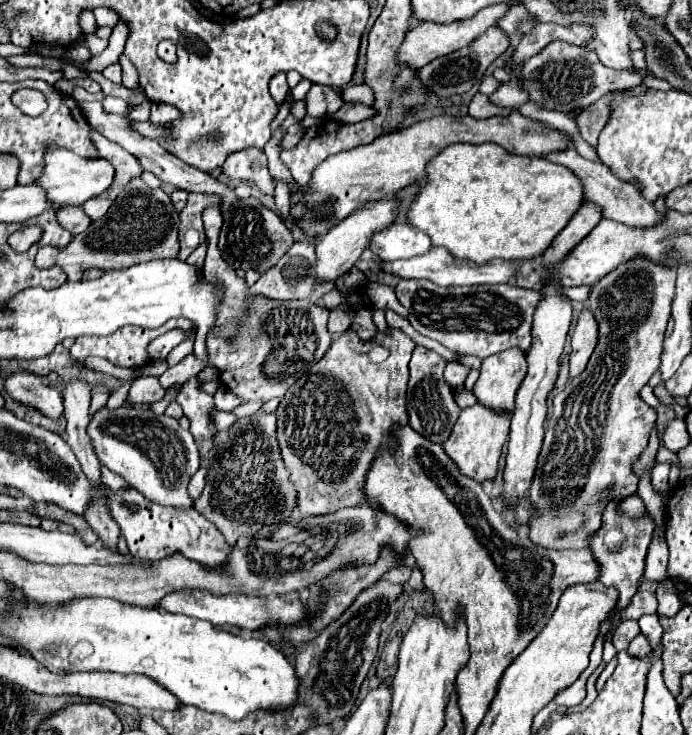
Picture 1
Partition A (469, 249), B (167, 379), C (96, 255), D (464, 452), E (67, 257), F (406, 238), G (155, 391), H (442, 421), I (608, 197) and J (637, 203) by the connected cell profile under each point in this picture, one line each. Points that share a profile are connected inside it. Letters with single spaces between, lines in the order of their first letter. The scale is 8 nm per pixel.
A
B
C E
D
F
G
H
I J

